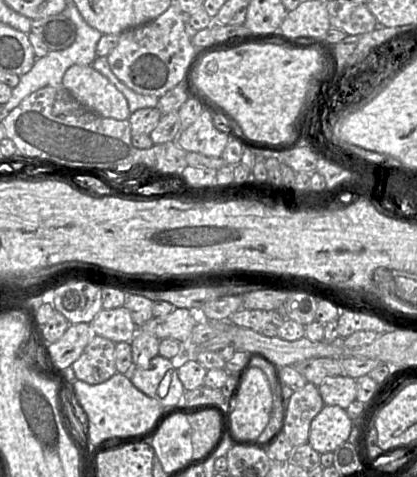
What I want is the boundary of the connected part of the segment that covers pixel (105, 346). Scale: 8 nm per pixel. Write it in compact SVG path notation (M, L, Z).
M93 335L80 357L71 365L77 380L96 385L117 373L116 344L99 335Z

